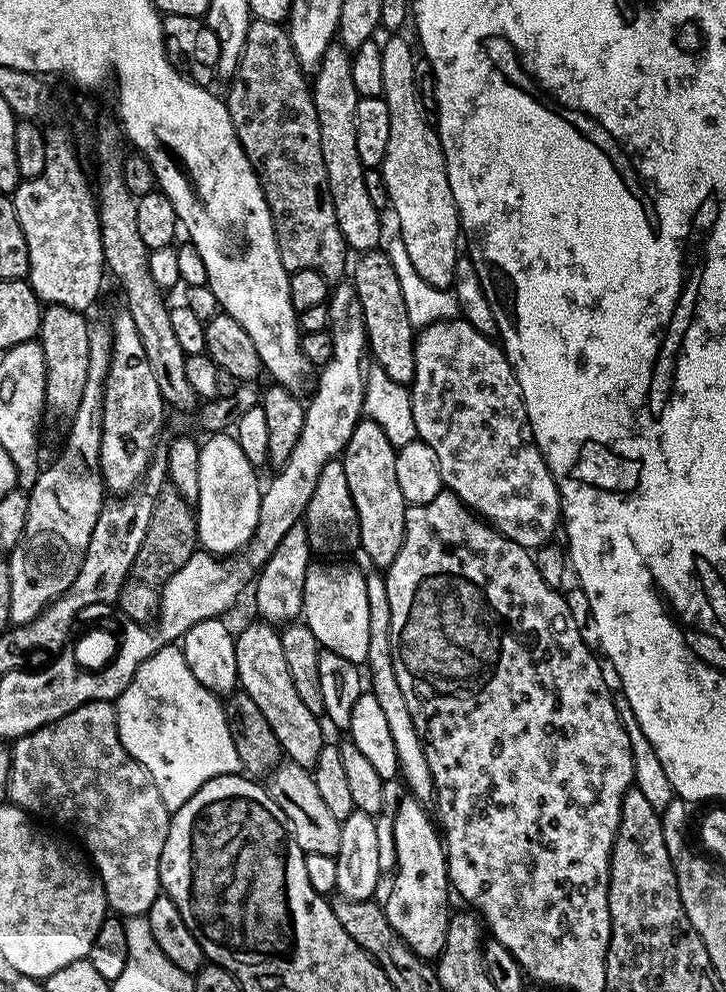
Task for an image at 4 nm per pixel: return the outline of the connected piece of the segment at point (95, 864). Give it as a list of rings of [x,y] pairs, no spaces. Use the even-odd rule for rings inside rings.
[[[95,700],[89,704],[78,706],[78,710],[70,710],[70,714],[58,718],[53,724],[42,726],[37,732],[31,732],[29,736],[21,736],[19,740],[11,745],[11,749],[12,761],[10,762],[10,778],[8,779],[8,800],[15,807],[24,809],[25,813],[31,814],[41,821],[53,820],[56,824],[69,824],[76,831],[77,838],[81,840],[79,843],[82,845],[83,851],[90,857],[91,867],[104,888],[104,898],[107,907],[111,911],[113,908],[116,911],[113,913],[120,918],[144,916],[150,910],[154,898],[158,898],[162,894],[160,859],[162,858],[162,846],[166,846],[170,810],[162,802],[162,794],[158,794],[158,786],[154,786],[154,778],[150,778],[150,774],[146,769],[128,753],[126,746],[122,746],[120,735],[118,734],[115,703],[110,700]]]

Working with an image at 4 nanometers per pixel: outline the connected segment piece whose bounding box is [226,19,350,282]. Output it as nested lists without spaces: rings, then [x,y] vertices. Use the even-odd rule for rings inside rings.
[[[257,19],[249,23],[240,61],[229,84],[232,85],[228,88],[228,96],[226,95],[228,113],[246,158],[258,165],[260,185],[268,208],[272,211],[276,245],[285,268],[289,273],[300,268],[318,270],[318,274],[322,274],[330,282],[339,281],[343,277],[340,275],[343,272],[345,275],[349,267],[350,249],[342,238],[342,230],[338,230],[338,218],[334,218],[334,202],[328,189],[326,162],[322,158],[318,114],[312,101],[310,80],[296,61],[294,46],[284,24]]]

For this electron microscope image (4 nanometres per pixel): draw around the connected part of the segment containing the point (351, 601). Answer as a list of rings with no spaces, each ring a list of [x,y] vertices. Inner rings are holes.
[[[314,562],[310,564],[303,587],[303,608],[304,623],[310,626],[310,630],[313,631],[325,651],[339,654],[357,666],[363,665],[367,661],[369,646],[374,642],[374,633],[370,628],[368,592],[364,572],[361,569],[346,566],[344,562]]]

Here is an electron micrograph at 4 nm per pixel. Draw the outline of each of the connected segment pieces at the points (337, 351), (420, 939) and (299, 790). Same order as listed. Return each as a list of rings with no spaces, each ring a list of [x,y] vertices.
[[[340,282],[331,289],[328,298],[328,328],[332,334],[330,362],[319,369],[311,389],[312,401],[307,401],[304,409],[304,425],[298,438],[298,446],[284,465],[279,467],[276,477],[267,481],[260,494],[258,526],[250,542],[238,553],[227,557],[215,557],[211,553],[198,550],[191,555],[181,570],[172,575],[160,588],[160,606],[154,627],[156,630],[137,624],[133,620],[124,628],[124,652],[120,660],[112,664],[112,676],[116,676],[116,694],[130,686],[137,668],[159,649],[179,641],[198,622],[217,619],[228,611],[239,598],[244,588],[253,583],[295,524],[305,519],[307,504],[314,494],[318,476],[322,468],[343,453],[362,419],[364,410],[364,377],[366,375],[366,345],[362,302],[358,302],[356,288],[351,282]]]
[[[405,795],[405,800],[396,808],[390,833],[394,838],[397,860],[388,897],[382,907],[390,926],[403,938],[406,946],[414,950],[422,960],[435,961],[444,949],[448,933],[448,855],[444,853],[444,841],[433,817],[415,796]]]
[[[281,762],[268,773],[266,787],[270,798],[274,798],[274,802],[278,802],[278,810],[282,810],[284,822],[287,824],[294,842],[298,842],[298,846],[304,853],[313,852],[334,857],[339,854],[341,821],[334,818],[334,814],[330,814],[330,809],[324,805],[309,769],[291,762]]]

